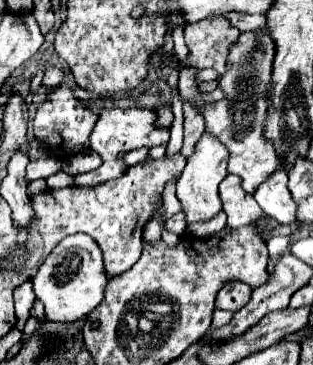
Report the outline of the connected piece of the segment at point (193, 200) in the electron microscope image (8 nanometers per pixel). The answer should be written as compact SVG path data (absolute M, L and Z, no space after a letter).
M202 135L202 139L196 145L194 155L188 157L184 173L180 175L180 179L176 183L176 195L178 195L178 201L182 205L182 211L186 213L186 223L188 225L204 223L204 221L212 219L218 211L222 211L218 185L228 175L226 163L228 163L228 149L216 137Z

